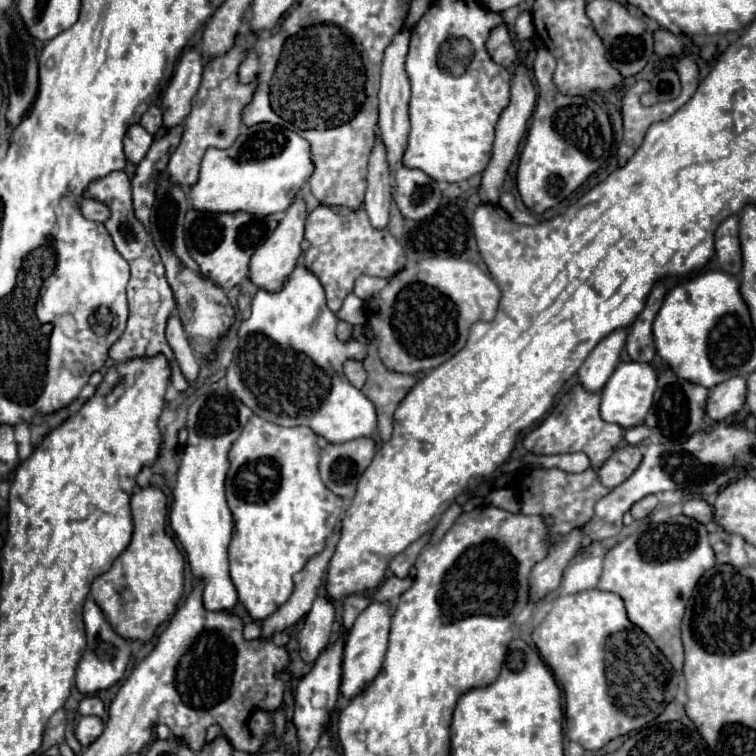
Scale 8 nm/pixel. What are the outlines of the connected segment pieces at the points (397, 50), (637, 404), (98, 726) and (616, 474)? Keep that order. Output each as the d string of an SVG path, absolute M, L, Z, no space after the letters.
M401 28L401 32L395 36L393 44L385 50L383 58L383 70L381 70L381 88L379 88L379 122L377 122L377 134L387 150L387 162L389 170L395 170L395 166L401 162L405 148L407 148L407 136L409 136L409 78L405 76L405 56L409 52L409 40L411 32Z
M619 362L601 392L601 404L599 404L601 420L607 424L617 424L621 428L639 426L641 420L645 418L645 412L649 412L653 404L655 388L657 388L657 376L649 364Z
M81 716L77 722L75 736L83 748L87 748L93 740L97 740L103 732L103 720L99 716Z
M625 444L625 446L617 448L599 470L601 484L607 486L607 488L619 486L621 482L625 482L639 468L641 460L643 460L641 446Z

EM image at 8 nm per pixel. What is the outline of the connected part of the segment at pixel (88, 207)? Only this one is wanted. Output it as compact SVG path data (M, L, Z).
M83 198L81 200L81 212L85 218L95 220L95 222L105 222L109 218L109 208L95 198Z

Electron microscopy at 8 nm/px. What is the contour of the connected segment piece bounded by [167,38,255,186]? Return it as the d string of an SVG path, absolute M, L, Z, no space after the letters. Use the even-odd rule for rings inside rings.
M237 38L235 46L227 54L223 54L219 58L209 58L205 64L203 82L199 86L199 92L193 98L193 110L185 120L183 138L167 164L169 180L177 186L193 186L197 182L199 164L201 164L201 158L207 148L229 148L233 144L233 140L239 136L241 108L245 104L249 104L249 100L255 92L255 84L243 86L237 80L239 62L243 60L243 56L247 52L245 48L241 48L241 44L243 42L239 42L239 38Z

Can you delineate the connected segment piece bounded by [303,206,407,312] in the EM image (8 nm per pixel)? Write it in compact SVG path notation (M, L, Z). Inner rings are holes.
M319 206L307 216L305 238L311 242L311 248L307 254L303 254L303 264L309 272L313 272L319 278L321 286L325 288L327 306L333 312L341 308L345 296L353 290L353 282L357 276L369 274L389 278L407 264L403 246L387 228L377 232L369 224L365 210L339 214L333 208Z

